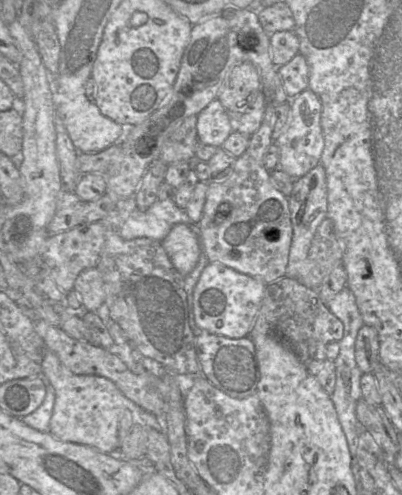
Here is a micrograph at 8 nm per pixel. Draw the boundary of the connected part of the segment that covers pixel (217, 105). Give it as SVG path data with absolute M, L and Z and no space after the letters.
M217 98L197 114L197 136L200 143L221 147L232 132L229 112Z

